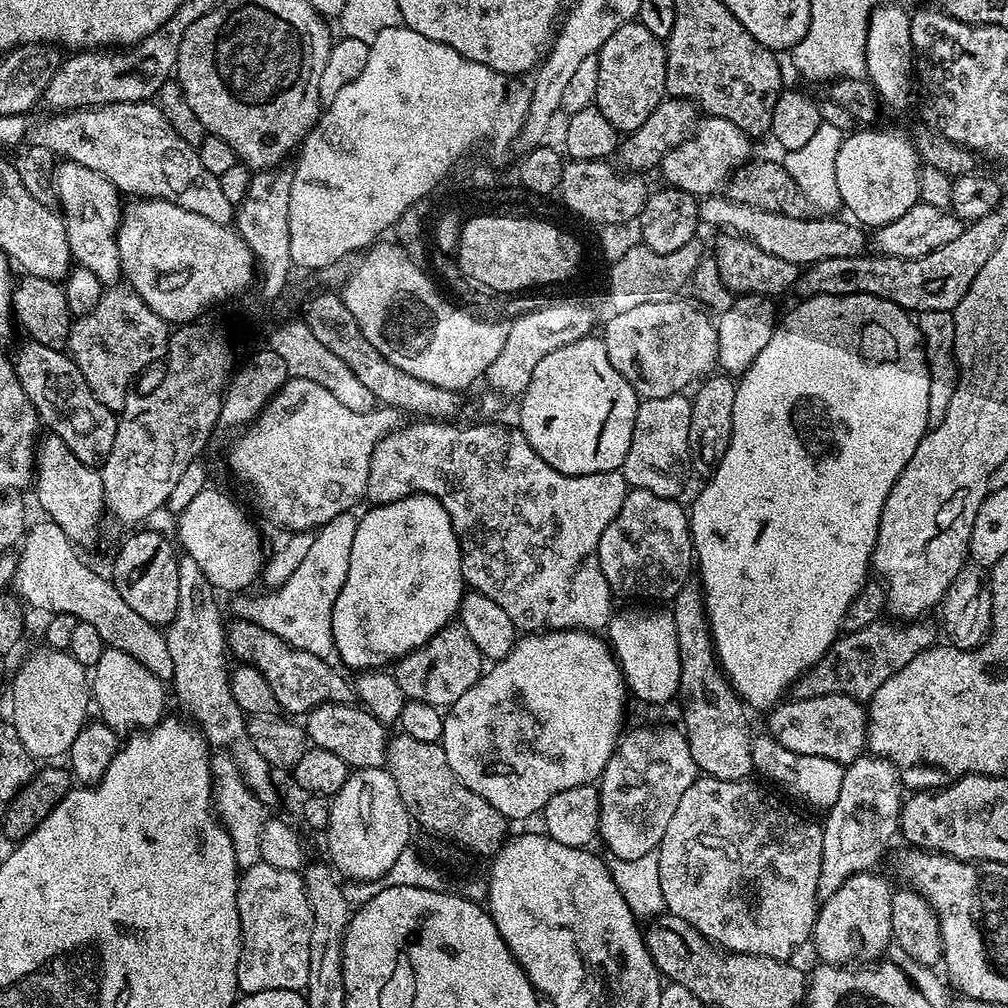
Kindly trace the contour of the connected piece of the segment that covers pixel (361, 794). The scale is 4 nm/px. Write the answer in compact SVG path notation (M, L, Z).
M387 767L349 771L342 790L331 797L330 803L332 809L326 829L327 859L341 877L349 881L378 878L398 862L398 854L402 854L402 850L410 847L411 840L408 839L412 836L414 821Z

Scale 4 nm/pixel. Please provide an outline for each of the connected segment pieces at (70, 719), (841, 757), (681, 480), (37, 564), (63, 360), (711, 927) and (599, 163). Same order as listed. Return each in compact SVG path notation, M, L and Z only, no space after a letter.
M41 646L37 652L30 653L21 662L17 672L15 669L11 684L10 723L18 730L22 746L26 746L28 753L40 762L55 761L52 760L55 756L63 757L72 749L74 738L78 738L78 734L89 719L89 673L68 651Z
M822 694L818 698L805 700L788 699L767 713L766 728L767 735L772 736L786 750L798 755L832 759L843 766L852 764L865 755L868 743L868 713L861 701L846 694Z
M684 394L670 398L650 398L637 403L634 434L630 434L630 450L626 450L622 469L629 489L650 490L650 494L658 494L662 498L676 498L681 495L679 492L683 490L684 483L688 480L688 464L690 465L691 409L691 399Z
M40 518L40 521L33 523L29 527L23 541L22 549L18 554L16 563L16 575L12 578L11 587L14 589L15 595L19 596L25 605L33 604L36 608L41 608L47 614L55 614L57 612L68 612L77 620L90 620L93 622L105 622L104 620L124 620L124 629L121 630L120 636L122 647L128 653L143 654L142 652L160 652L167 653L166 635L157 625L146 622L146 618L142 618L142 614L138 614L126 602L126 598L122 598L122 594L118 594L115 584L107 575L99 576L82 557L76 553L77 545L68 537L66 530L62 530L62 526L58 526L54 521L47 518Z
M29 339L27 343L14 352L16 377L36 408L41 425L48 428L51 435L62 438L78 462L103 465L104 459L110 454L110 446L114 446L117 413L94 398L82 370L78 370L67 351L39 344L34 339Z
M701 775L682 794L678 807L670 817L666 826L666 834L662 834L662 842L656 852L658 858L658 882L662 882L662 898L664 907L669 913L694 926L708 939L709 944L715 944L724 952L741 952L751 956L769 956L775 960L788 960L795 948L809 943L812 935L812 927L816 924L818 911L818 878L822 868L822 840L823 830L819 823L811 824L800 816L795 816L788 808L783 808L768 792L763 792L758 785L747 780L723 780L713 776Z
M569 159L561 170L559 191L564 191L564 204L572 212L577 212L584 220L593 220L596 226L603 224L624 223L628 219L639 216L643 204L647 202L650 193L649 186L643 184L641 177L636 174L625 174L608 165L607 159L603 160L574 160Z

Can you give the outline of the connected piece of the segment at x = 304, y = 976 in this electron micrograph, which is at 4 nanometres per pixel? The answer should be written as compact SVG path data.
M258 863L243 869L238 876L240 885L236 895L240 919L240 961L238 962L238 989L241 993L262 990L307 989L310 978L310 902L306 898L304 878L300 872L278 870L278 866Z

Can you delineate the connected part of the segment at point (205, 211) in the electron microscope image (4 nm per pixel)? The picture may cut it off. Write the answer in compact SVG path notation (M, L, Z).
M152 102L143 104L104 104L101 108L78 108L75 112L48 114L28 132L29 145L37 144L50 150L57 157L72 160L78 166L86 166L98 174L102 174L122 194L132 193L138 198L155 198L174 202L174 206L182 206L182 210L190 210L194 214L202 214L202 218L210 218L210 222L231 225L234 220L234 205L222 194L219 176L210 174L206 166L202 166L199 151L190 145L166 122L159 106Z

